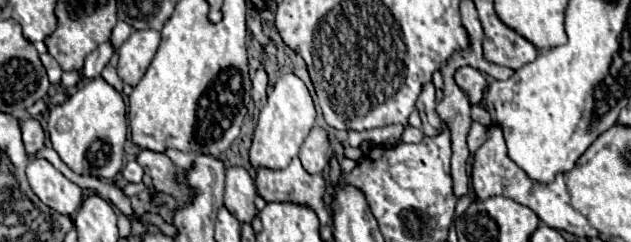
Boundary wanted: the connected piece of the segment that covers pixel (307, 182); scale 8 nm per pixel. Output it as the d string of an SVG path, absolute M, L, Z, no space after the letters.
M294 157L282 171L258 169L256 173L256 189L266 201L294 201L310 205L318 213L322 225L330 221L330 211L322 201L324 179L322 175L306 173L298 157Z

